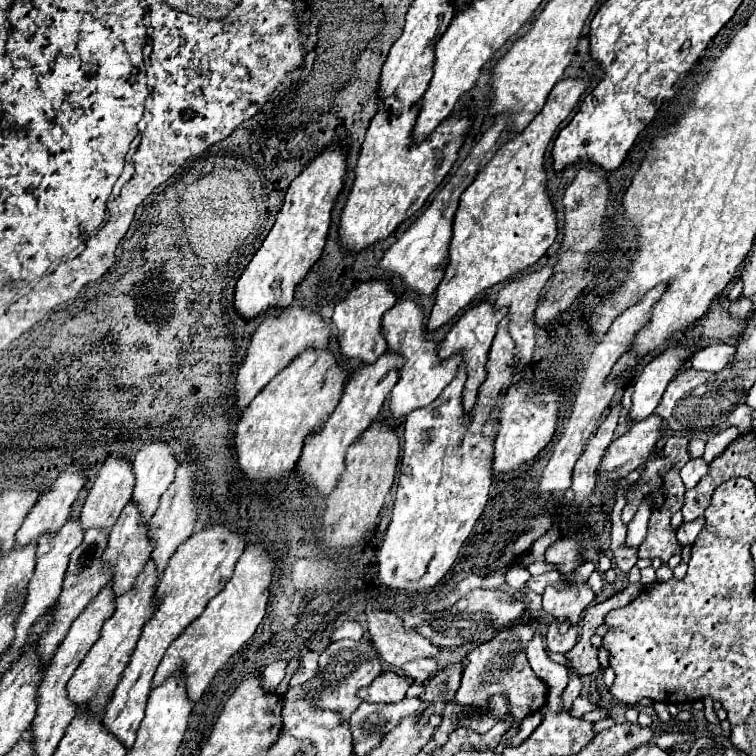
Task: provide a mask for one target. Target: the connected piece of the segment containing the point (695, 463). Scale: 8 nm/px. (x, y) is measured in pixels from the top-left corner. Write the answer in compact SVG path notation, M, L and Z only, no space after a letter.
M692 458L690 462L686 462L686 466L680 470L680 476L682 476L682 482L686 488L694 488L698 484L698 480L708 474L710 470L710 464L704 460L704 458Z

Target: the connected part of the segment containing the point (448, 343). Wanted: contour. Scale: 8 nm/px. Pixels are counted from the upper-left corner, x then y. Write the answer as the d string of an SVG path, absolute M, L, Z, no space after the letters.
M480 302L476 306L470 306L462 316L460 320L452 326L452 330L448 332L448 336L444 338L440 350L438 350L438 356L440 360L448 360L450 356L462 356L462 362L466 364L466 384L464 384L464 392L462 392L462 406L464 406L464 414L468 416L476 404L476 390L478 386L484 382L486 378L486 370L484 370L484 364L486 364L486 356L488 356L488 350L492 346L492 340L496 336L496 330L498 330L498 322L506 316L504 310L494 310L494 306L490 302Z

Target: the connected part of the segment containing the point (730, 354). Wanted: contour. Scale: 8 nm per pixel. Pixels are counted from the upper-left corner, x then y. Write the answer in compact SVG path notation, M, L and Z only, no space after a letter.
M725 343L710 345L697 351L690 359L692 368L700 371L719 372L736 356L736 348Z

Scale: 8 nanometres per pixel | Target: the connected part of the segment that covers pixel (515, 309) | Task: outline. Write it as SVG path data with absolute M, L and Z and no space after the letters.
M544 266L536 272L528 272L524 276L514 278L512 282L508 282L496 300L496 308L508 308L508 320L510 320L510 336L516 342L516 352L514 352L514 362L512 362L512 370L514 374L522 370L524 364L528 364L532 360L532 348L534 348L534 336L536 336L536 328L534 328L534 308L536 302L540 298L540 290L544 288L546 280L552 276L552 266Z

